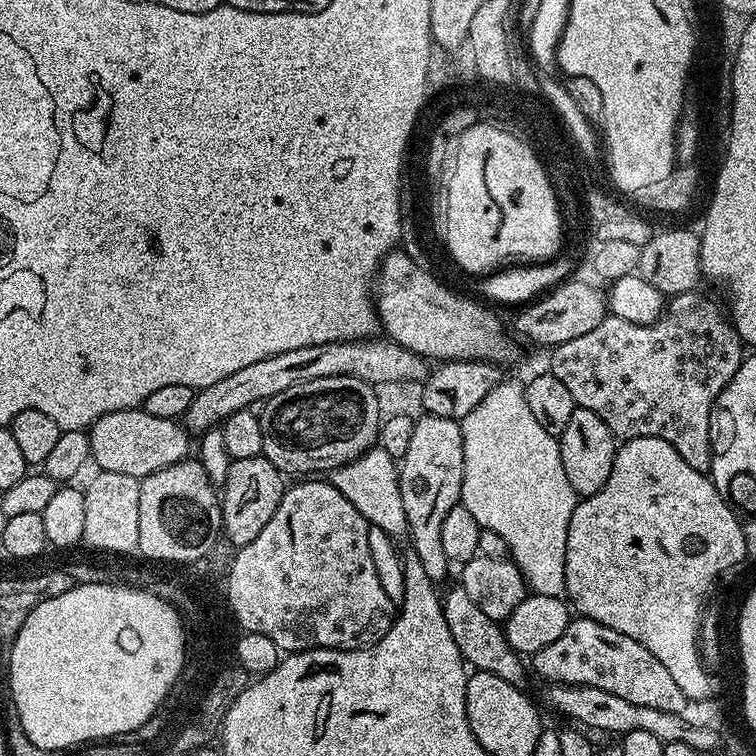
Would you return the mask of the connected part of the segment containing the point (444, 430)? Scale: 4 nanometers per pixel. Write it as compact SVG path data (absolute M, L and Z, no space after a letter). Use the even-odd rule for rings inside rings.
M421 415L416 420L414 434L410 434L410 450L399 461L402 506L408 523L407 539L418 554L426 575L433 582L441 582L448 576L450 562L446 550L442 550L442 521L455 504L460 503L462 478L464 477L464 451L459 420Z

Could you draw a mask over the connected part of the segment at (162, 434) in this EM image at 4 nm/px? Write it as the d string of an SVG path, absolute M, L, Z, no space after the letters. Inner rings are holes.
M143 407L127 408L106 414L92 424L87 433L91 448L91 459L101 472L130 474L143 478L172 466L189 455L189 433L183 423L166 418L154 418L146 414Z

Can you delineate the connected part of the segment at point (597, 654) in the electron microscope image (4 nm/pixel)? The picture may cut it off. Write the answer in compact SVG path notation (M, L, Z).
M573 619L558 642L550 642L546 650L538 650L531 660L537 674L554 684L589 684L598 690L618 694L618 698L626 698L626 702L654 706L654 710L683 713L684 707L690 704L674 678L670 678L670 670L666 670L646 646L593 620Z

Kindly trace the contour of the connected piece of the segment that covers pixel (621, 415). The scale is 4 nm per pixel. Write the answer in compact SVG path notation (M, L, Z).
M700 290L683 292L671 297L667 301L664 313L653 324L626 322L626 318L618 318L609 314L604 317L602 322L598 322L598 326L594 326L594 330L589 330L587 334L582 334L579 338L570 338L570 342L562 342L555 345L551 352L552 365L550 365L550 371L552 375L558 378L558 382L566 385L566 390L570 390L570 394L577 406L586 410L594 410L594 414L598 414L598 418L602 418L602 422L606 422L606 426L612 431L613 436L621 441L633 440L634 438L662 438L662 442L670 442L670 446L674 446L674 450L678 450L678 454L682 454L683 460L688 465L694 466L694 470L707 473L711 469L712 443L710 442L710 418L712 417L712 408L716 405L716 399L720 391L728 385L730 378L734 378L738 366L745 358L746 348L736 332L736 325L732 323L725 313L723 316L716 309L715 302L707 300L700 293Z

